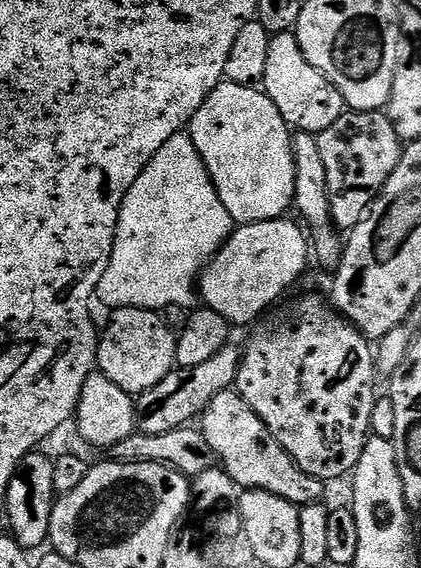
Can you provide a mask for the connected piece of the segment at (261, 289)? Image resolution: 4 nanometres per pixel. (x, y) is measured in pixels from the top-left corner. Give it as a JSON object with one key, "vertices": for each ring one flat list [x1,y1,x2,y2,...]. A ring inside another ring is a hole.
{"vertices":[[283,216,273,218,270,222,247,222,239,225,229,240,206,263,200,275,201,301,203,298,206,301,203,303,209,309,220,312,220,316,224,316,235,327,256,321,258,314,264,313,306,270,306,257,309,259,312,254,307,235,297,221,289,222,288,219,289,217]]}

